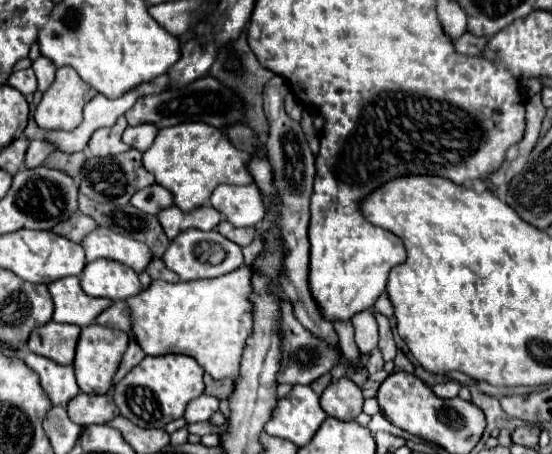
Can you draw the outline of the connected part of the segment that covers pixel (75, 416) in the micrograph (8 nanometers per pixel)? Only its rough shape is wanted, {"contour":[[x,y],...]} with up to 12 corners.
{"contour":[[80,392],[66,404],[72,422],[108,424],[118,416],[112,394]]}

